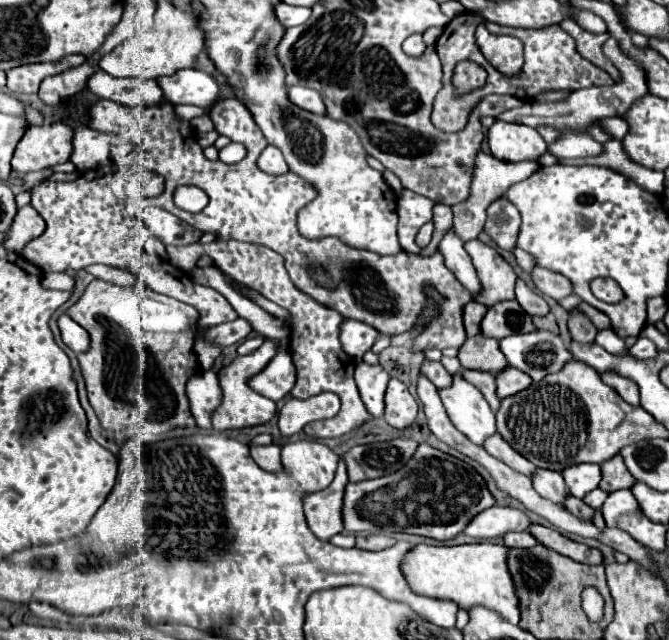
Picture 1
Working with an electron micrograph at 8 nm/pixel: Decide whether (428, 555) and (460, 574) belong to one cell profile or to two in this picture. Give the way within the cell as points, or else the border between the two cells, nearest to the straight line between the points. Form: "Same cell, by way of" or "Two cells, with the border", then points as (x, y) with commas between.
Same cell, by way of (443, 570)

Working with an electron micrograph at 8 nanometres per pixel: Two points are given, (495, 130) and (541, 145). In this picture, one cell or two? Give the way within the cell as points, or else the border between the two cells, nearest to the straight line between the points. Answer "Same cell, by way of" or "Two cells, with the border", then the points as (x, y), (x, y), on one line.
Same cell, by way of (503, 140), (531, 142)

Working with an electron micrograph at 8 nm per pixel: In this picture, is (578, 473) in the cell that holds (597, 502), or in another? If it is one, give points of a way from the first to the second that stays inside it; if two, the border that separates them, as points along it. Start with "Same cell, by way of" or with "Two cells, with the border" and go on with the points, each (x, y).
Two cells, with the border (583, 499), (589, 492), (591, 492), (591, 490), (595, 490), (595, 488), (599, 487)

